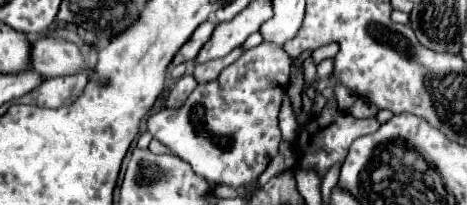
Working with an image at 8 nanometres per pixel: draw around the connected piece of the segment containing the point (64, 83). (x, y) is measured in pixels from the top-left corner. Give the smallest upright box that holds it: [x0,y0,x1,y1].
[30,74,88,108]

